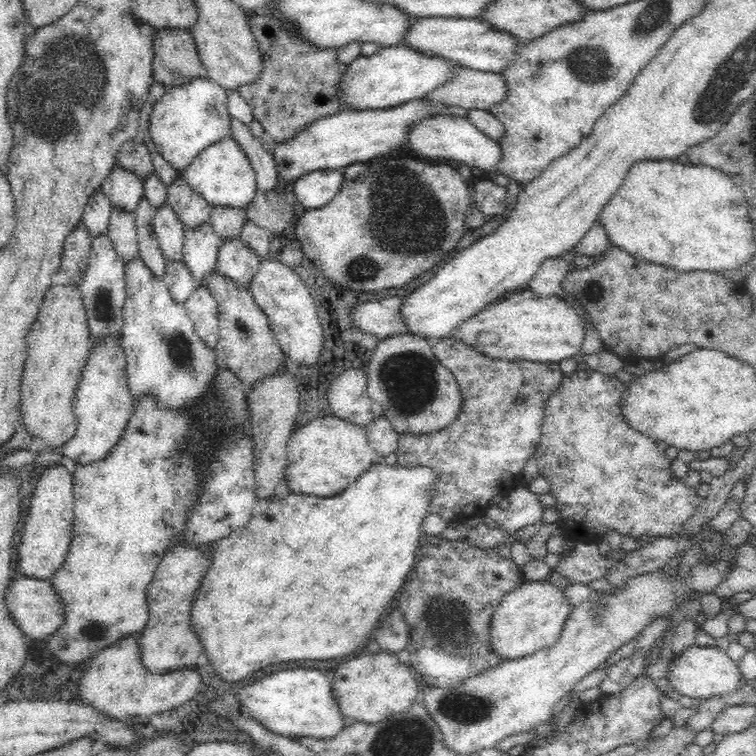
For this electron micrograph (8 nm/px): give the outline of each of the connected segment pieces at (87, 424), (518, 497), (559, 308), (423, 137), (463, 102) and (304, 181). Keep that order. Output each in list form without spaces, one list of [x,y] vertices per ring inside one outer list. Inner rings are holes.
[[[100,339],[92,343],[90,356],[75,393],[72,407],[77,418],[76,434],[59,452],[61,457],[68,456],[77,465],[92,464],[96,460],[104,460],[112,448],[119,444],[133,413],[126,377],[126,359],[120,339]]]
[[[520,481],[503,501],[493,501],[484,515],[493,527],[504,530],[506,535],[516,536],[518,530],[528,524],[541,526],[545,508],[540,506],[538,497],[538,494],[530,492],[527,485]]]
[[[522,288],[508,293],[503,299],[480,310],[471,319],[464,320],[462,324],[458,324],[454,332],[450,332],[450,335],[445,338],[456,339],[492,359],[559,364],[562,360],[573,358],[580,351],[582,344],[586,343],[585,325],[584,319],[575,312],[569,301],[561,299],[557,295],[540,297],[532,289]]]
[[[448,112],[424,117],[412,125],[405,136],[405,144],[410,152],[418,158],[428,160],[454,160],[482,170],[495,170],[501,155],[500,145],[494,139],[488,138],[465,117],[449,115]]]
[[[460,67],[453,77],[436,90],[428,92],[422,100],[432,104],[462,106],[489,110],[491,106],[504,102],[508,96],[507,84],[500,73],[476,71]]]
[[[343,169],[313,170],[294,182],[293,192],[306,209],[328,204],[345,181]]]

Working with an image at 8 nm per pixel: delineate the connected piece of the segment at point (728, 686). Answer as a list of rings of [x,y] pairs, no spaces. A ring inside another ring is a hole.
[[[690,645],[675,655],[665,676],[669,686],[684,696],[694,699],[707,699],[716,695],[734,692],[746,680],[740,674],[736,662],[726,654],[726,651],[716,646]]]

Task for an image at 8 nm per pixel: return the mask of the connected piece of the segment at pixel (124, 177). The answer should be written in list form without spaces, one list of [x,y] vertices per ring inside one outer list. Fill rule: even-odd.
[[[117,164],[104,178],[100,189],[113,208],[132,213],[144,194],[143,180]]]

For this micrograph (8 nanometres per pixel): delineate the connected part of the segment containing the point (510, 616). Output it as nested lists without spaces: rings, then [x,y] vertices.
[[[548,580],[525,581],[522,586],[509,592],[492,613],[489,630],[491,651],[502,661],[510,661],[552,646],[559,639],[572,608],[567,600],[562,589]]]

